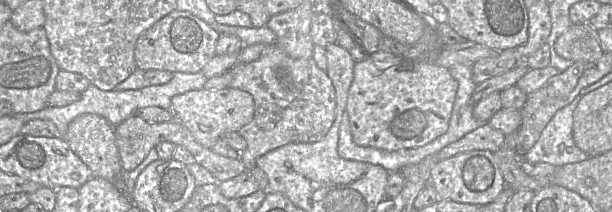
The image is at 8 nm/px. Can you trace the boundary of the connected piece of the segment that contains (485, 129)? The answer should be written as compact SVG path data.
M486 122L433 155L435 155L435 161L441 161L458 153L472 150L488 150L495 153L504 145L505 138L506 135L503 132L494 129Z

